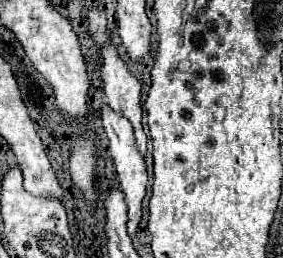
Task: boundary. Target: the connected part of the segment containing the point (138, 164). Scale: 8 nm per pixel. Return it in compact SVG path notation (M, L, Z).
M104 105L100 109L100 113L102 113L102 127L104 127L104 131L108 135L108 141L110 141L108 149L110 149L110 155L114 159L114 167L116 167L116 173L118 173L120 189L126 195L128 233L130 233L130 237L134 237L138 233L138 225L140 225L140 217L142 217L142 199L144 199L144 193L146 193L146 167L144 167L144 159L142 159L142 155L136 149L132 125L126 121L126 117L116 113L116 111L112 111L108 105Z

